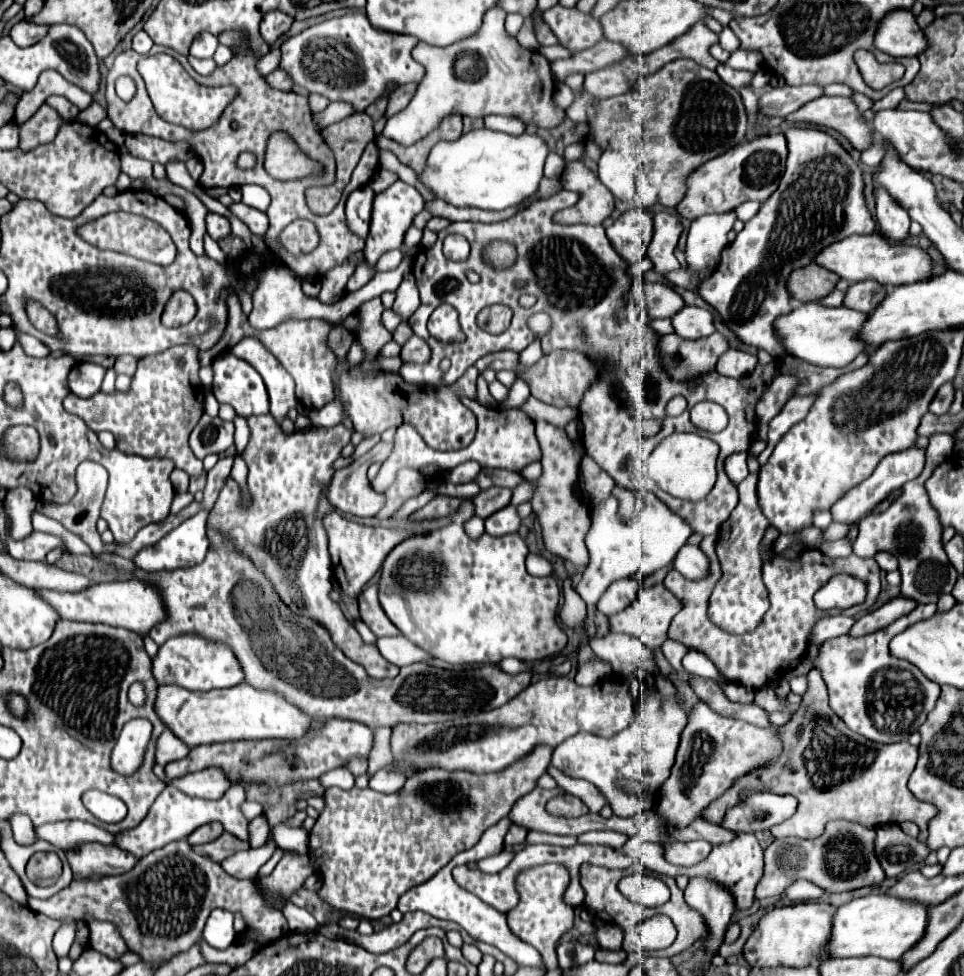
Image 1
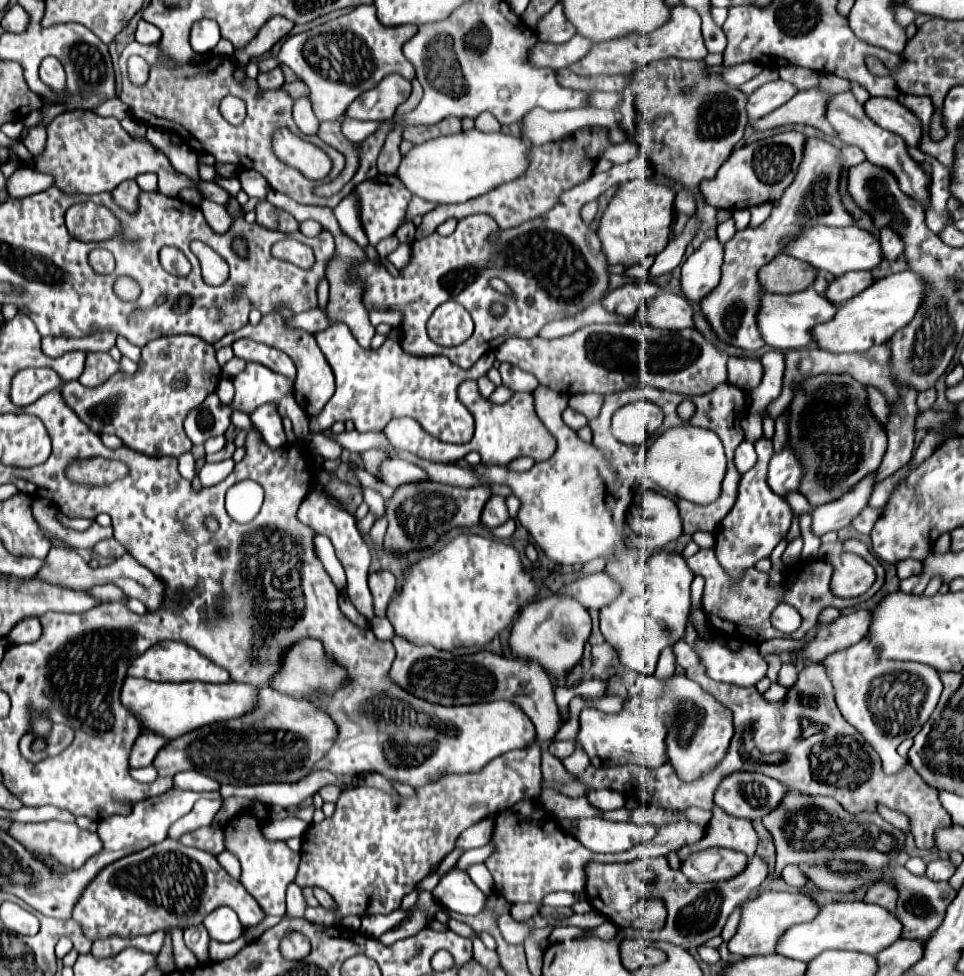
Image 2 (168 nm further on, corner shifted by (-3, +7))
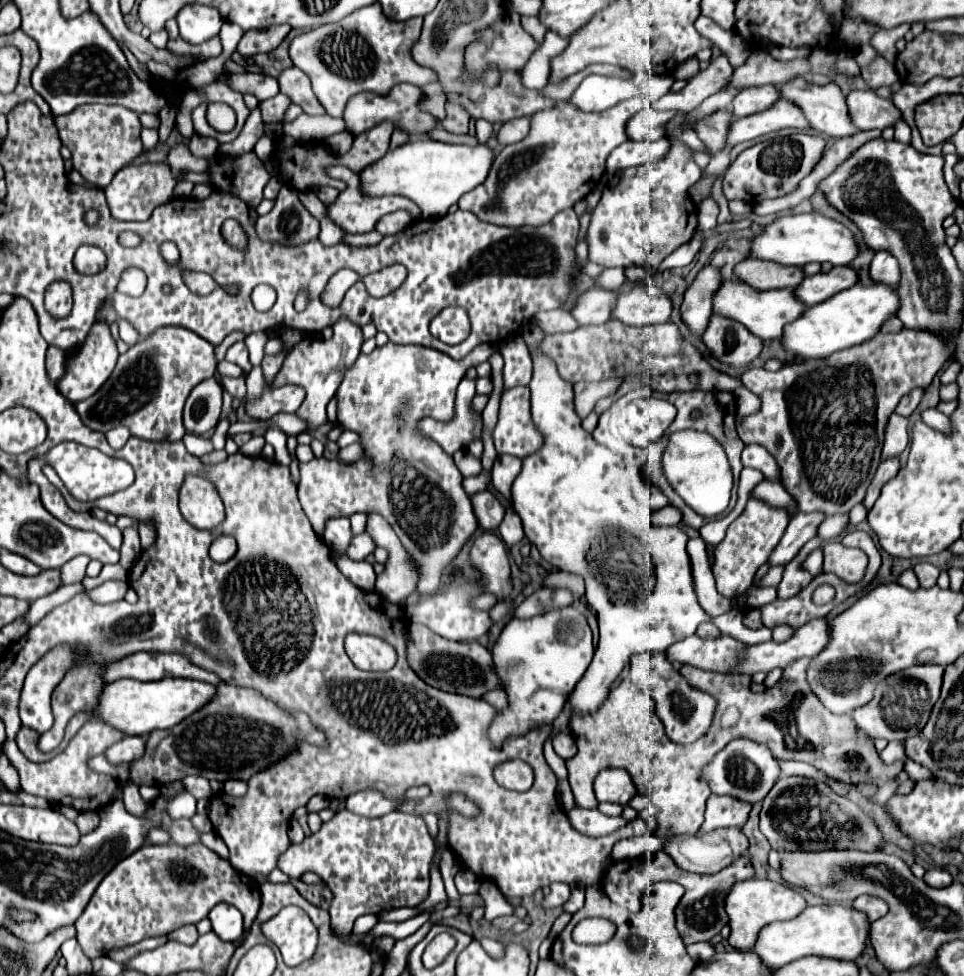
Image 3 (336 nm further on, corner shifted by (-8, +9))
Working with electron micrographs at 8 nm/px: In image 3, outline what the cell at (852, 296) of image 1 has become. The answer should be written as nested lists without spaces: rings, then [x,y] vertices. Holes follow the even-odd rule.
[[[845,265],[833,267],[829,273],[817,273],[805,277],[795,289],[793,295],[803,301],[807,307],[813,307],[839,291],[845,291],[857,283],[857,273]]]

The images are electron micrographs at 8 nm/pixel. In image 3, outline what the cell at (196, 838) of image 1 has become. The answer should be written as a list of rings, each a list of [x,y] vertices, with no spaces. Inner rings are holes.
[[[229,779],[223,783],[223,791],[225,793],[231,793],[231,795],[243,795],[247,789],[247,783],[245,781],[237,781],[237,779]]]

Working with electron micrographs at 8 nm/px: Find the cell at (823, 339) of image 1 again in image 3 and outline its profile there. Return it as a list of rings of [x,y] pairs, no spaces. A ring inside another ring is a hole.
[[[725,279],[721,287],[713,293],[713,313],[721,317],[729,317],[741,325],[745,325],[753,335],[761,339],[777,339],[781,337],[781,329],[801,313],[805,305],[793,297],[791,289],[769,289],[757,291],[741,281]]]

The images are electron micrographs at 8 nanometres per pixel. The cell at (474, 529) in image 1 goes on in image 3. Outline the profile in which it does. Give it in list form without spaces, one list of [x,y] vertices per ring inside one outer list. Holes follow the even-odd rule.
[[[507,509],[505,519],[503,519],[503,523],[499,525],[499,531],[501,531],[501,539],[505,541],[507,547],[517,545],[517,543],[525,537],[523,525],[521,525],[521,521],[519,521],[519,517],[517,517],[517,513],[515,513],[513,509]]]

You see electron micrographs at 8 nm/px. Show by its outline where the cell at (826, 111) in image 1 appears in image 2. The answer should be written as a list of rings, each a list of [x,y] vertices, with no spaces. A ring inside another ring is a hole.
[[[820,87],[806,89],[796,93],[788,103],[784,103],[770,115],[758,121],[752,121],[752,125],[756,131],[766,131],[766,129],[782,127],[782,125],[800,123],[800,125],[812,125],[816,129],[822,129],[828,135],[836,135],[836,131],[826,119],[828,101],[830,101],[830,93],[822,91]]]

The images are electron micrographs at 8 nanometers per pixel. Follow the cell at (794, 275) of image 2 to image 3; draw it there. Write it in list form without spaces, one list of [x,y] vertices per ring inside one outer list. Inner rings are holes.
[[[747,257],[733,269],[735,277],[755,289],[793,289],[803,281],[801,267],[777,265],[771,261],[761,261],[755,257]]]

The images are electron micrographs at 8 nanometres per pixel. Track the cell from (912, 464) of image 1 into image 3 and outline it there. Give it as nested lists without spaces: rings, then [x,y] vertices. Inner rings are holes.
[[[795,513],[785,529],[785,535],[781,537],[781,541],[777,543],[777,547],[773,549],[773,553],[767,561],[769,567],[787,565],[797,555],[801,545],[805,545],[805,541],[815,537],[817,525],[823,519],[825,517],[821,517],[821,513]]]

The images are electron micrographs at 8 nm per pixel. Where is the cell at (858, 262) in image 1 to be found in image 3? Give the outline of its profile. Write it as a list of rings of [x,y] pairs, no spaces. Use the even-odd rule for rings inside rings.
[[[805,213],[805,215],[785,215],[771,223],[767,223],[749,243],[751,257],[763,261],[775,261],[781,265],[801,267],[809,261],[829,261],[833,265],[845,265],[857,255],[857,245],[847,227],[841,223],[823,217],[821,213]]]

